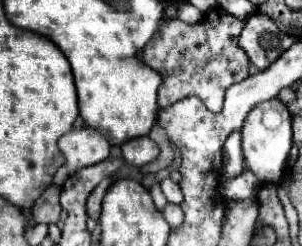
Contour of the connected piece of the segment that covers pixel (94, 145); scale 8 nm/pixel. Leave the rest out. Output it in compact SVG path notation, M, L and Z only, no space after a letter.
M81 128L81 130L71 130L69 134L59 138L59 150L65 158L65 168L69 174L93 166L97 162L103 162L109 158L109 142L103 138L101 132L91 130L91 128Z

